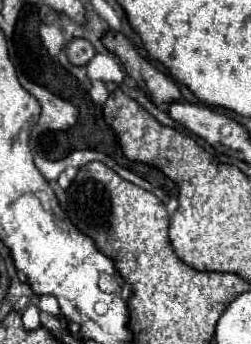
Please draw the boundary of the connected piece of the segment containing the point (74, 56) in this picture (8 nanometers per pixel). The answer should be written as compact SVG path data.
M76 38L72 42L68 42L66 46L66 54L68 54L68 60L74 64L74 66L86 66L90 62L90 58L96 54L94 46L84 40L84 38Z

